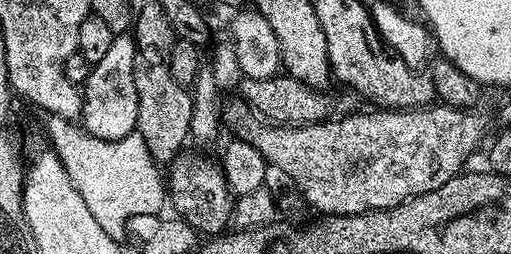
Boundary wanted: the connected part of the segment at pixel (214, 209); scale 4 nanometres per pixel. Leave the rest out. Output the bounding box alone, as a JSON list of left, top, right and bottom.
[168,152,235,236]

